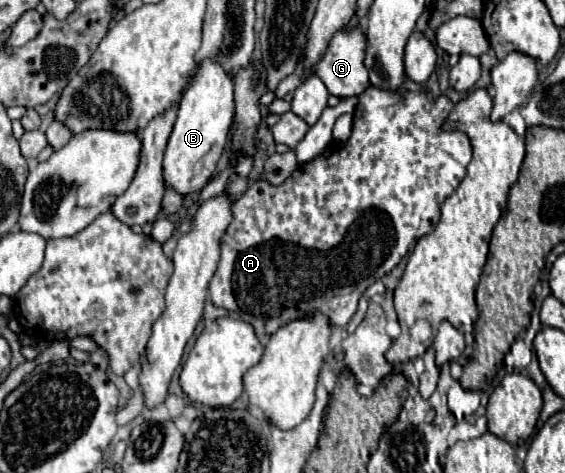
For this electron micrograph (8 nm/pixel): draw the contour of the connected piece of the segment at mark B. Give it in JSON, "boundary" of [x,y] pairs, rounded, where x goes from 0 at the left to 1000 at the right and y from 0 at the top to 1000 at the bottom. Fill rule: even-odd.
{"boundary":[[[366,121],[349,137],[342,175],[317,214],[313,256],[306,264],[288,336],[292,391],[310,395],[320,412],[356,404],[370,383],[373,366],[381,362],[381,349],[398,315],[409,260],[412,260],[412,163],[395,146],[391,133]]]}

